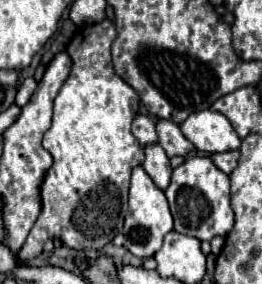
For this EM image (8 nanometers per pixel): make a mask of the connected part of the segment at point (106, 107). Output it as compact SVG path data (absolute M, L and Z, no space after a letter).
M105 19L101 23L83 27L67 45L67 51L73 59L73 69L63 83L61 91L55 97L53 105L53 123L43 137L43 147L53 155L53 165L45 173L41 183L41 213L27 235L27 241L19 249L19 259L33 261L43 251L45 241L59 239L63 245L75 251L83 249L103 249L113 237L123 229L123 219L127 213L127 195L129 195L129 179L131 169L141 165L145 155L143 147L137 143L133 147L135 137L131 133L131 121L139 111L139 95L127 85L113 69L111 61L111 45L117 37L115 25Z

